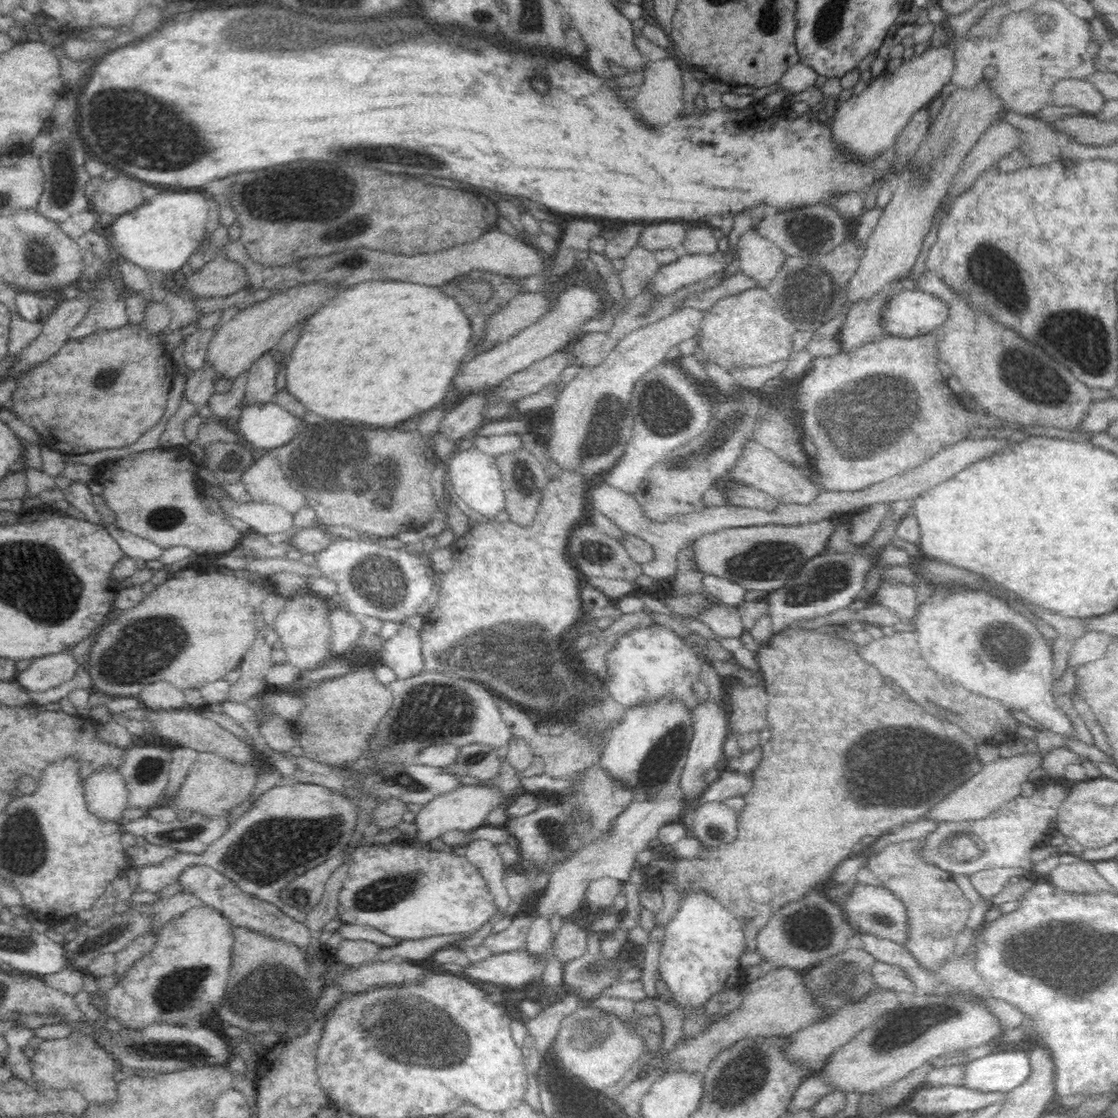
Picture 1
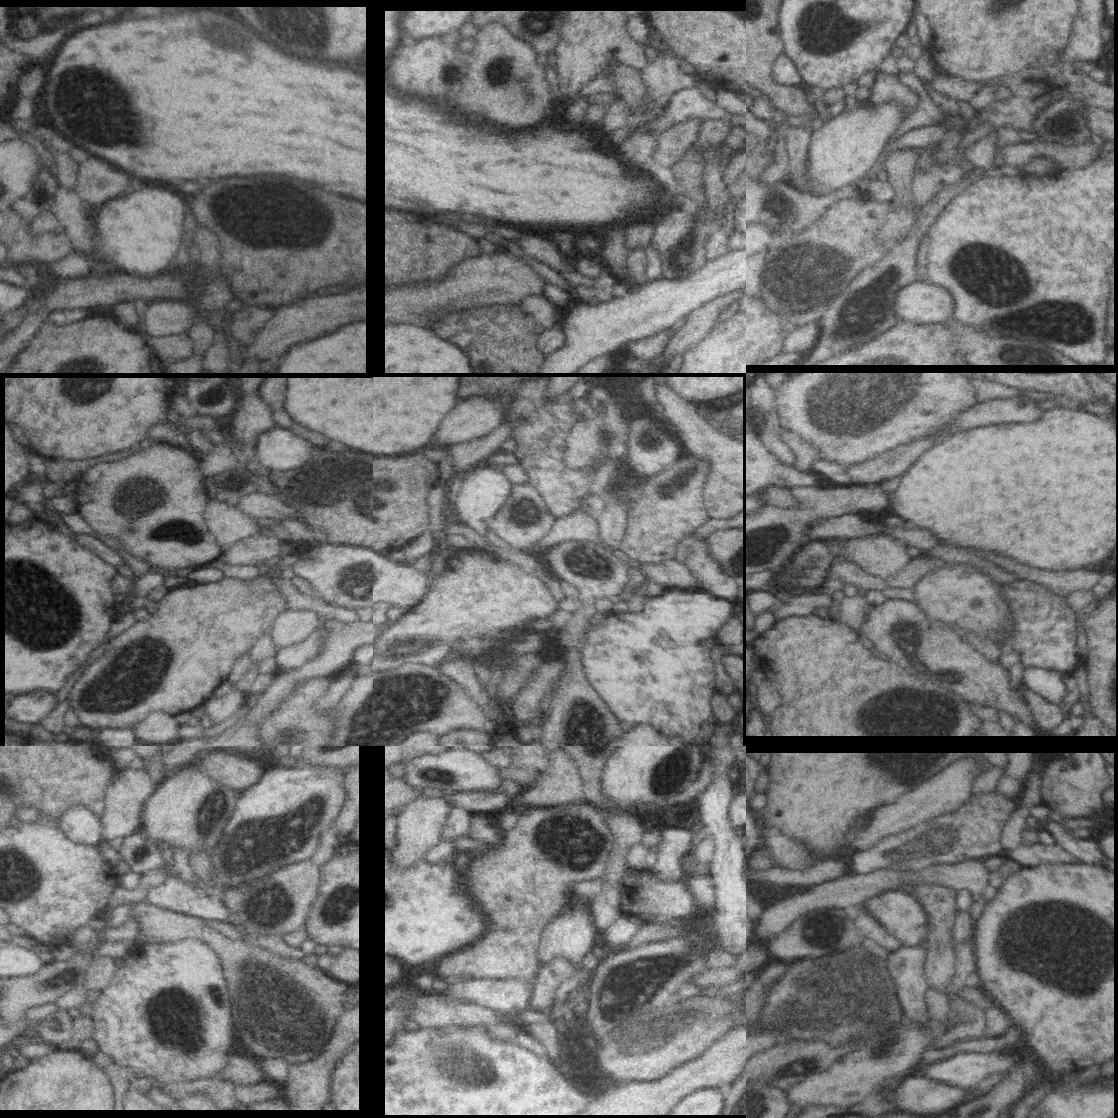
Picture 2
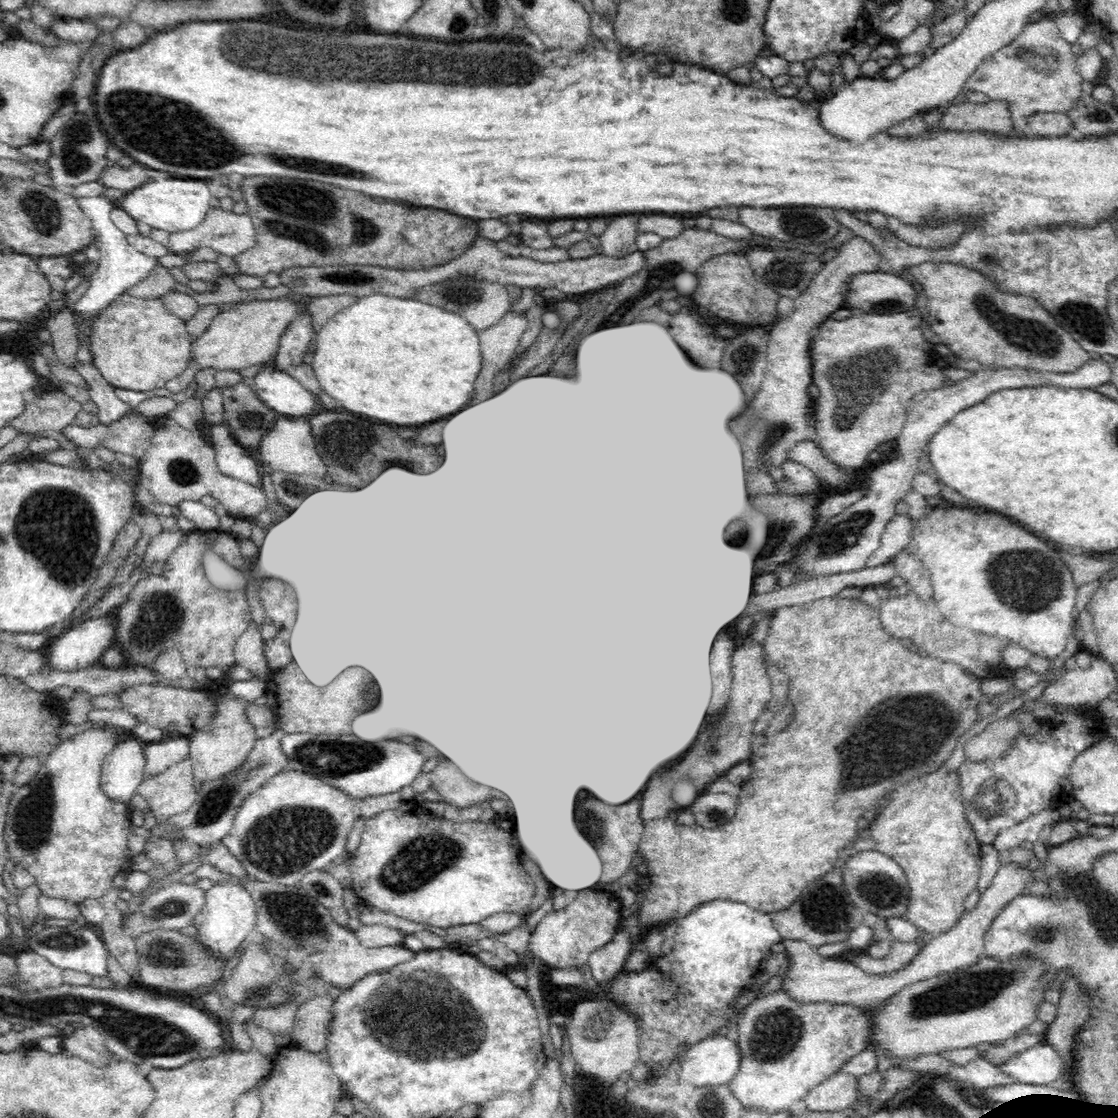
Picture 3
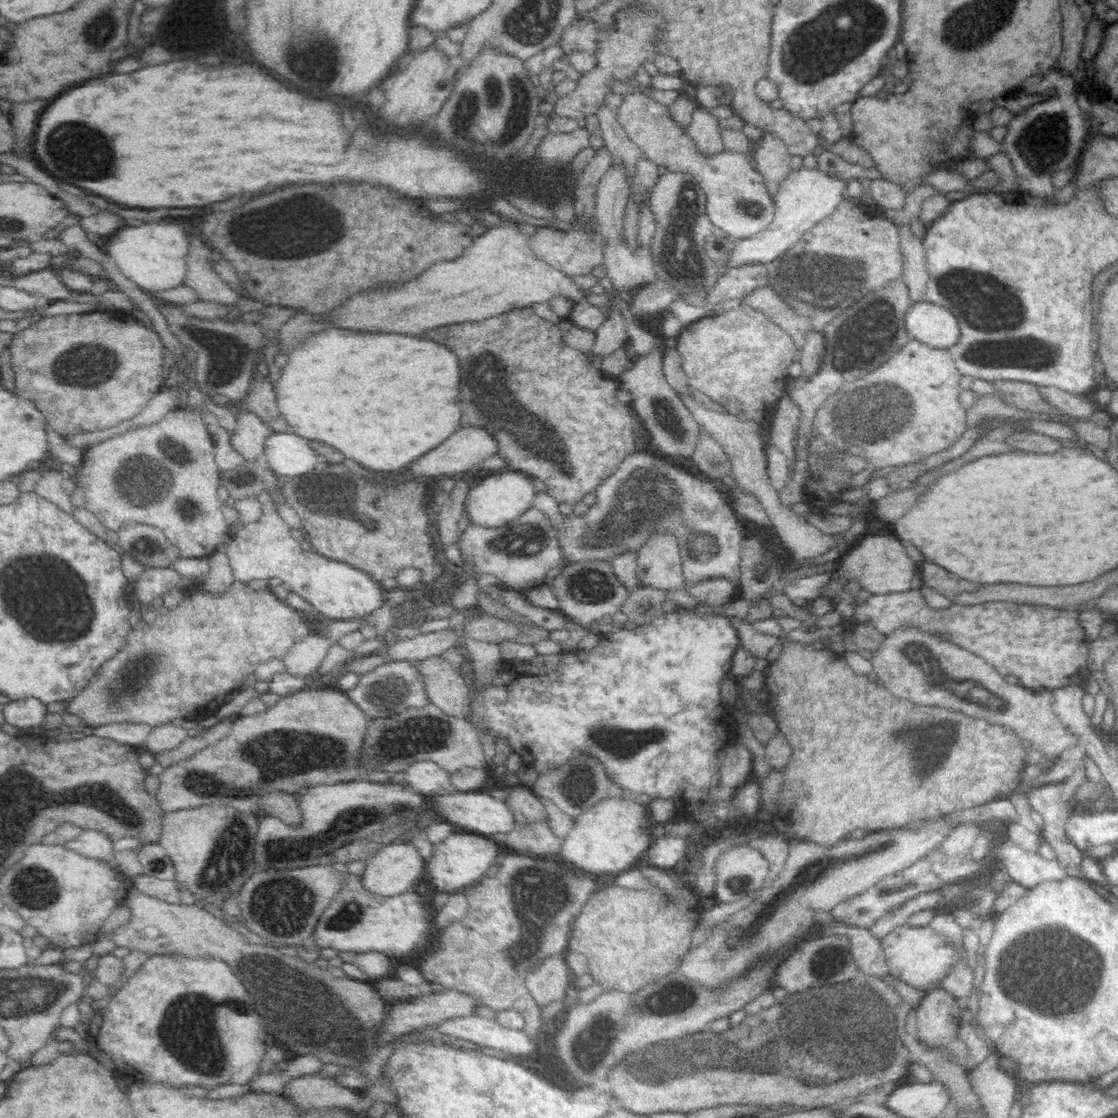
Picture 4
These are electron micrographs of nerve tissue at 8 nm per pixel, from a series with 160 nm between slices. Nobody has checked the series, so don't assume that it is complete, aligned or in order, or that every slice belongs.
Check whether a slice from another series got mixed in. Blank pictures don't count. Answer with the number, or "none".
none

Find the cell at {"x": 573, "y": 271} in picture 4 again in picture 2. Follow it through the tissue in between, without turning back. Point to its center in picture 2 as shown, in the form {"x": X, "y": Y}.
{"x": 534, "y": 245}

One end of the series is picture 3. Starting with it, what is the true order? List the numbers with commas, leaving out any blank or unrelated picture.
3, 1, 2, 4

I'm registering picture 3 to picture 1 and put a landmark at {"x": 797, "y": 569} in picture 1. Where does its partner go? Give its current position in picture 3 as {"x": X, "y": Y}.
{"x": 801, "y": 546}

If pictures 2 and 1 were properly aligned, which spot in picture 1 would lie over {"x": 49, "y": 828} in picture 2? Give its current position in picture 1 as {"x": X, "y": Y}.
{"x": 59, "y": 821}

